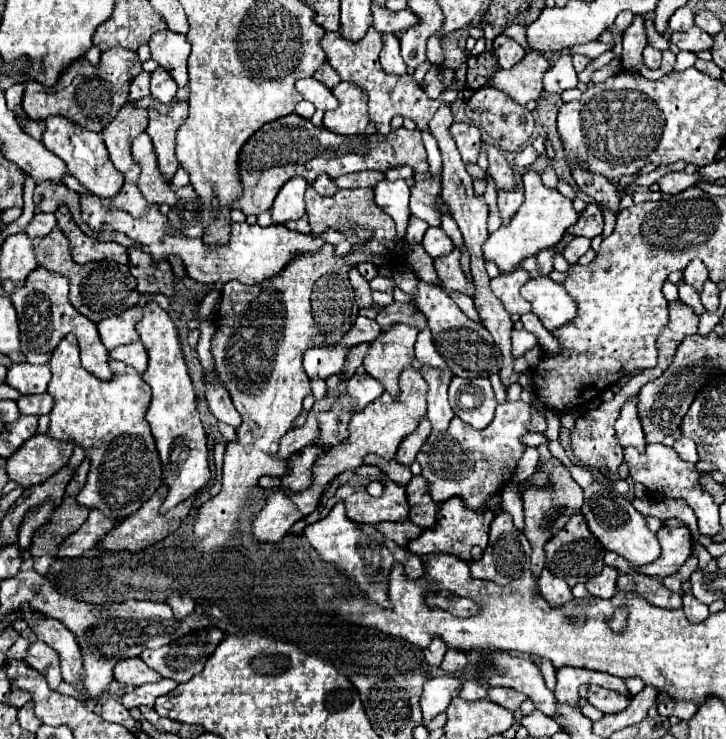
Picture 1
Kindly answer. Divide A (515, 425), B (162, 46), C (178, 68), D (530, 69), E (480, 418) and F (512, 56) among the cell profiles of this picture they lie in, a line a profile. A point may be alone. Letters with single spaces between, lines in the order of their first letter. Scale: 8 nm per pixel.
A
B C
D
E
F

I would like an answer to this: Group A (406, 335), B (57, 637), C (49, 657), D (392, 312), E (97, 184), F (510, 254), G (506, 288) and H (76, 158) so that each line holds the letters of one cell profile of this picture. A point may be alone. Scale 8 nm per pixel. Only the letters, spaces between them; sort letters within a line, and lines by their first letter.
A
B
C
D
E H
F
G

